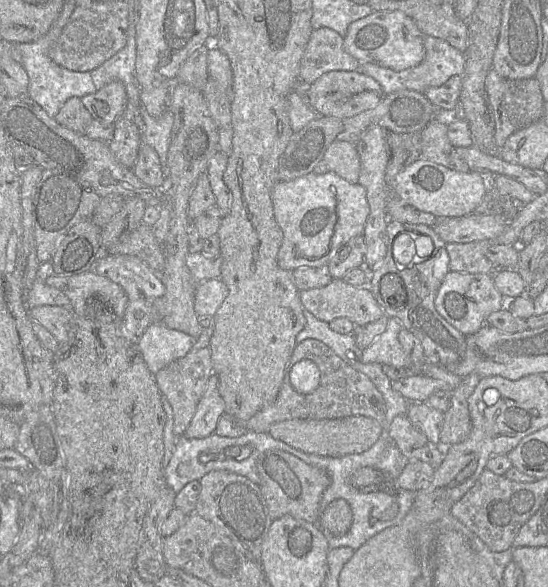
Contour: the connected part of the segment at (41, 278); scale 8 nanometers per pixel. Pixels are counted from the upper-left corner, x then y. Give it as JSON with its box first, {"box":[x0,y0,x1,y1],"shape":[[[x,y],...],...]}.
{"box":[26,262,69,310],"shape":[[[50,262],[40,264],[38,276],[27,295],[26,306],[28,310],[44,305],[69,308],[69,298],[62,291],[46,284],[45,279],[49,274],[52,274]]]}

